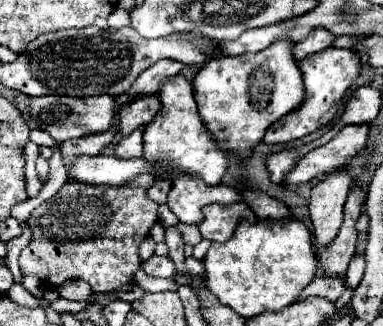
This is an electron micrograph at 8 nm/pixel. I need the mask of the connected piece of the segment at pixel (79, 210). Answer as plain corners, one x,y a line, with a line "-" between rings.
138,174
132,182
122,186
88,186
66,182
58,194
40,204
28,220
32,228
32,240
20,254
22,274
38,274
46,286
60,286
68,280
80,278
86,280
94,292
112,292
132,282
134,272
140,268
138,246
158,222
158,204
146,194
154,182
154,174

